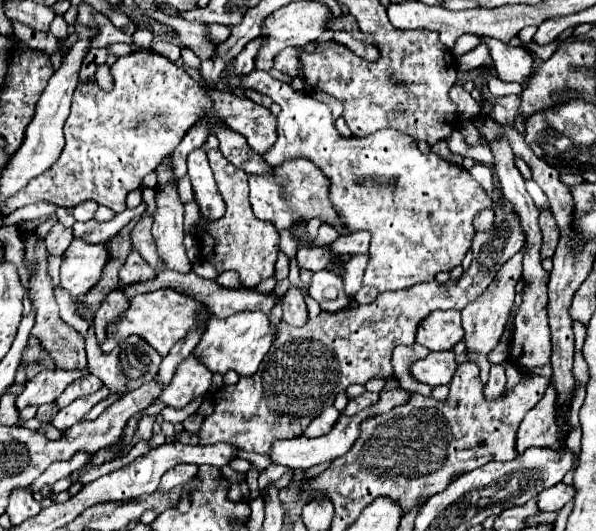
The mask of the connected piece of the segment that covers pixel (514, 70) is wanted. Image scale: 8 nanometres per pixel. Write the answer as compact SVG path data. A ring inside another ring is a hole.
M486 39L490 47L490 55L494 59L498 77L502 81L518 81L526 83L532 75L532 57L528 51L520 47L508 47L506 43L500 43L496 39Z

